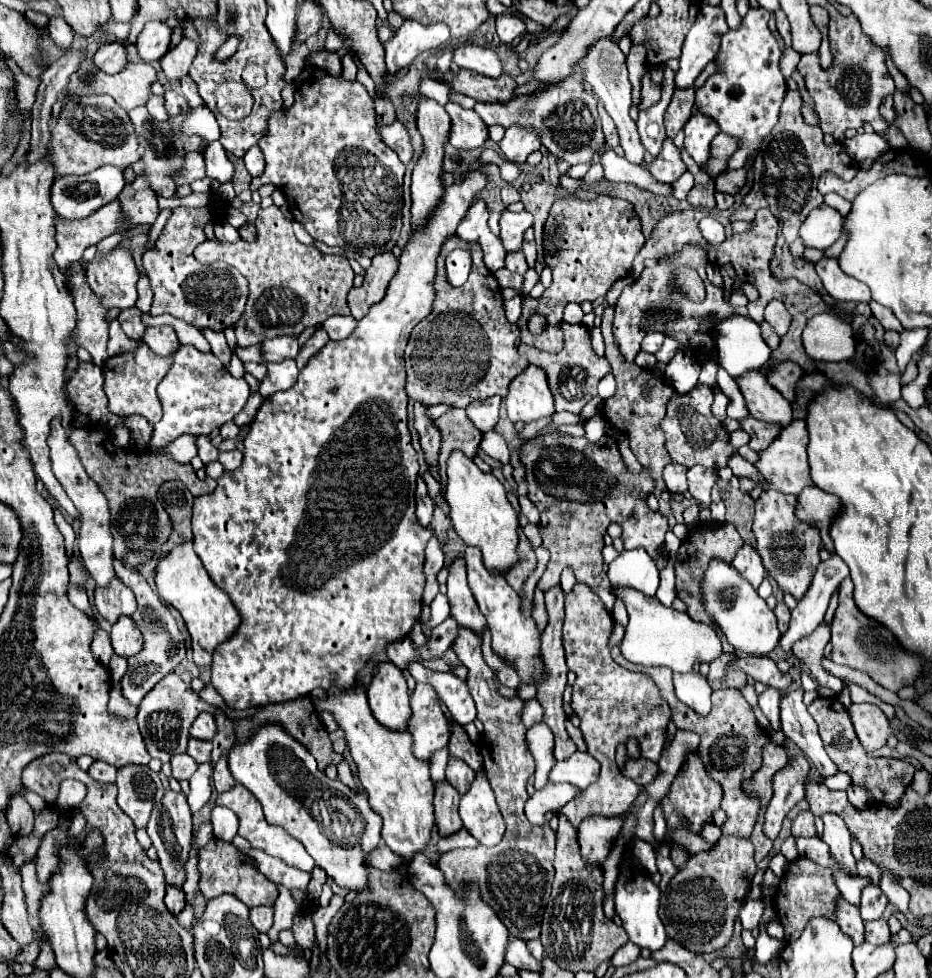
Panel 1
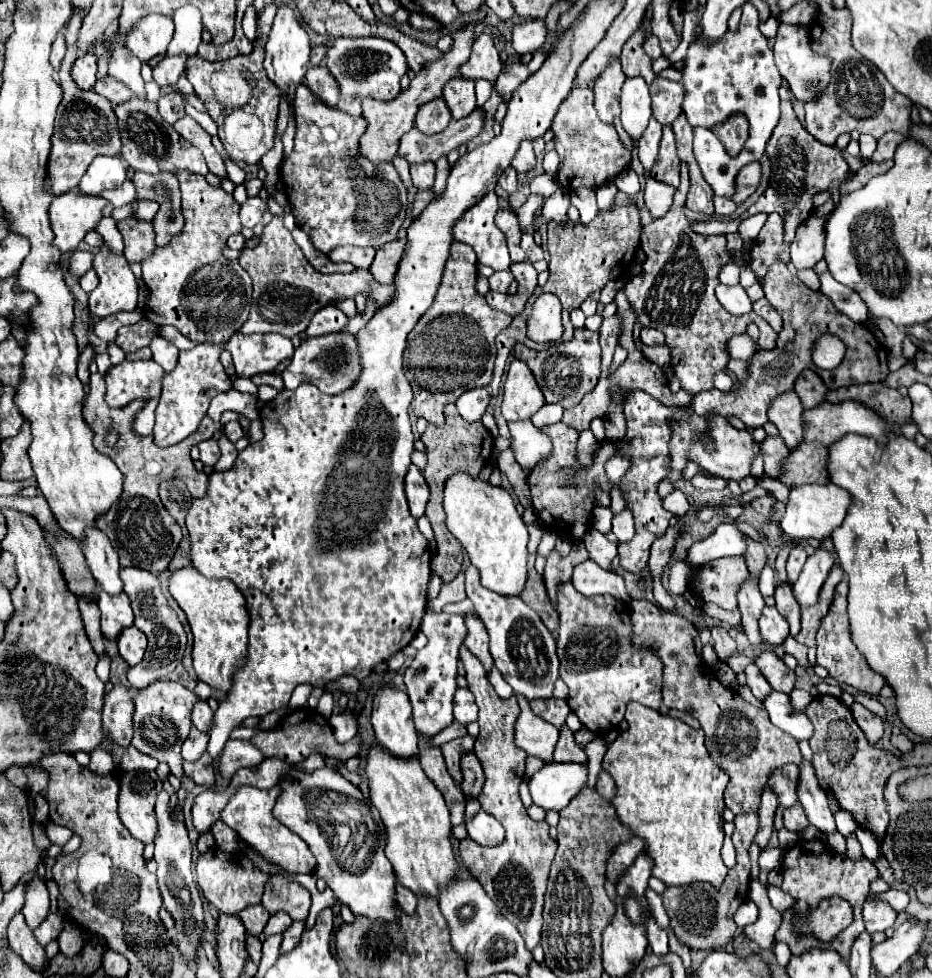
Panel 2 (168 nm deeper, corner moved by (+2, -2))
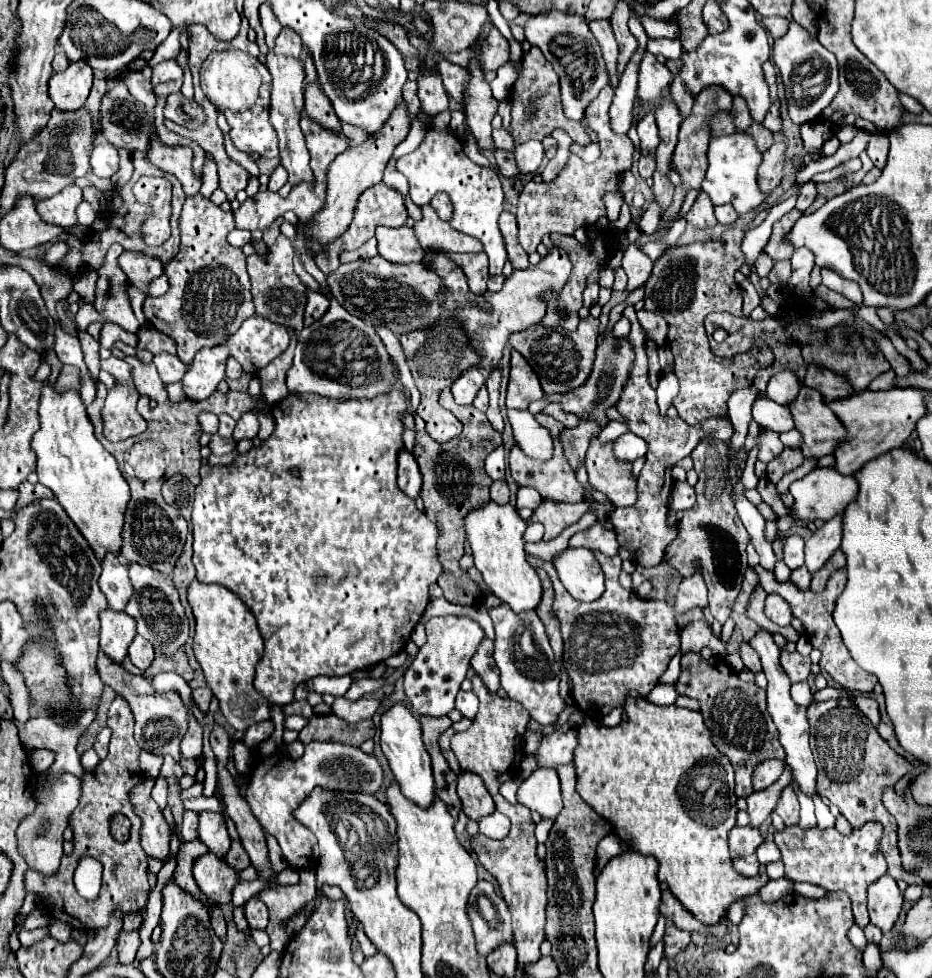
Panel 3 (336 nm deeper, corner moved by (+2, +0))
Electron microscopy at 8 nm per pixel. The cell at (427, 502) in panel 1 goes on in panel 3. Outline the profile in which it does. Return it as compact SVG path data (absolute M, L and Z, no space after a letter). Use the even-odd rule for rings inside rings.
M402 450L398 454L398 486L412 500L416 500L420 496L422 476L420 476L420 470L418 470L418 464L416 464L414 456L406 450Z

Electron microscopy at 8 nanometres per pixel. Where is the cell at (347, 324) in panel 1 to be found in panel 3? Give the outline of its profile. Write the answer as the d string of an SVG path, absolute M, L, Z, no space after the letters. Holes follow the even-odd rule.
M308 290L308 304L306 304L306 314L304 314L304 326L310 326L316 320L320 320L320 316L324 316L324 312L328 312L328 298Z

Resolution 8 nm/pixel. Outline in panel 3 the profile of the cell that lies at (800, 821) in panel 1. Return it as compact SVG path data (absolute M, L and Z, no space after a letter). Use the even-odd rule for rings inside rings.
M786 786L780 800L778 800L778 806L776 806L776 814L784 820L786 826L794 826L798 822L798 798L796 798L796 792L792 786Z

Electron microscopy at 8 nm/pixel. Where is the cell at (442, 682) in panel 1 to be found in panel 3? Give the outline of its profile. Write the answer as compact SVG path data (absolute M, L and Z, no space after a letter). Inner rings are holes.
M458 692L456 696L456 710L462 712L464 718L474 718L476 716L476 710L478 710L478 698L474 692Z

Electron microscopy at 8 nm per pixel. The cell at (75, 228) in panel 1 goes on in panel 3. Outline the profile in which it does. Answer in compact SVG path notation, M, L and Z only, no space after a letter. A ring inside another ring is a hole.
M68 186L56 196L38 202L36 208L46 224L70 230L76 226L76 208L80 206L80 202L82 202L82 190L78 186Z

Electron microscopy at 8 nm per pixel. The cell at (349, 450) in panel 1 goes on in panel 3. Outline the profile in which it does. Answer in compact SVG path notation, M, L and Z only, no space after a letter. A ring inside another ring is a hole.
M400 382L396 384L396 388L392 388L392 392L388 392L388 396L374 396L372 400L328 400L326 396L316 396L308 392L288 394L284 400L272 404L270 408L276 426L270 438L262 442L262 446L250 448L246 454L238 454L236 460L228 466L202 464L200 468L202 480L196 486L192 506L194 566L198 570L198 580L206 584L224 584L226 588L236 592L256 616L258 630L264 640L264 654L256 666L254 688L270 704L286 706L294 702L296 686L314 676L344 676L356 670L376 666L392 654L398 654L410 640L410 634L414 632L430 602L428 586L436 582L442 572L436 552L438 528L426 518L424 512L414 506L414 500L410 500L396 484L396 456L400 454L400 448L404 448L402 416L406 408L406 394ZM292 468L296 468L300 476L292 476Z

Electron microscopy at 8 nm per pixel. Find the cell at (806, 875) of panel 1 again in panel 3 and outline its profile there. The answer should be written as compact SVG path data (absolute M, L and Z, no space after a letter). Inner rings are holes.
M864 824L850 836L842 836L836 828L802 830L798 826L790 826L784 832L776 832L774 842L782 850L782 862L786 866L784 878L790 882L816 884L828 892L844 890L852 900L852 908L856 910L856 926L864 930L870 924L866 910L866 888L886 874L886 862L878 848L880 836L880 824Z

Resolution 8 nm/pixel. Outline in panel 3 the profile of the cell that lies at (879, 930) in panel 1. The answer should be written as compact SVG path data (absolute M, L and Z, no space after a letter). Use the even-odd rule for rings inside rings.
M888 874L868 886L868 912L870 922L878 926L884 934L890 932L902 910L902 892L896 886L896 880Z

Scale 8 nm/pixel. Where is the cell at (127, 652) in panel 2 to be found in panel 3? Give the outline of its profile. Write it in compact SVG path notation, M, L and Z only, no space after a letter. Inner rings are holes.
M136 636L132 640L132 644L128 646L128 658L132 660L134 666L138 666L140 670L148 668L154 660L154 650L152 644L148 644L148 640L144 640L142 636Z

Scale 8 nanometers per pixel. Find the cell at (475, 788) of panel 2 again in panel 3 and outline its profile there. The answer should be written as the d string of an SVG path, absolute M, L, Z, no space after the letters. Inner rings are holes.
M472 772L458 774L458 796L464 806L464 814L470 820L480 820L494 812L494 800L484 788L484 782L480 776Z

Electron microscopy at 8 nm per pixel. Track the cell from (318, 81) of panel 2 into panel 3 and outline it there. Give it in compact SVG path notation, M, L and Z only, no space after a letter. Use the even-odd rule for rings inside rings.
M316 82L306 84L304 98L306 98L304 112L306 112L312 120L316 120L318 124L322 124L322 126L326 126L326 128L340 130L340 120L338 120L336 114L332 112L332 104L330 104L328 96L324 96L324 92L320 92L320 84L316 84Z

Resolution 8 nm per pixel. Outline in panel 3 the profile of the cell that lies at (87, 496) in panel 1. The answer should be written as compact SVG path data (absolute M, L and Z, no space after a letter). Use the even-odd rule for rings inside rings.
M108 552L102 560L102 576L98 580L100 590L108 598L108 606L112 610L124 610L130 596L132 596L132 584L128 578L128 568L118 560L118 554Z

